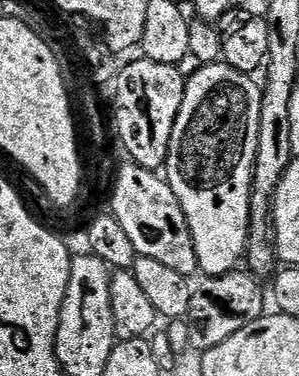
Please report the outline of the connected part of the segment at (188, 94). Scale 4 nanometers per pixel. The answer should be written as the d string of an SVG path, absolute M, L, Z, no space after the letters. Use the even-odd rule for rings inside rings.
M218 65L218 67L205 67L202 71L197 71L192 76L188 76L183 93L183 105L179 109L179 117L175 121L175 129L171 133L171 145L169 146L169 156L163 168L164 178L167 180L169 188L175 193L183 213L187 217L187 225L191 229L191 237L195 245L195 257L202 276L226 275L234 270L237 263L246 258L249 246L249 206L251 205L251 189L253 188L253 166L255 165L255 153L259 149L259 121L261 120L261 92L262 88L252 83L248 74L235 70L234 67ZM193 99L205 99L197 107L197 112L193 115Z

